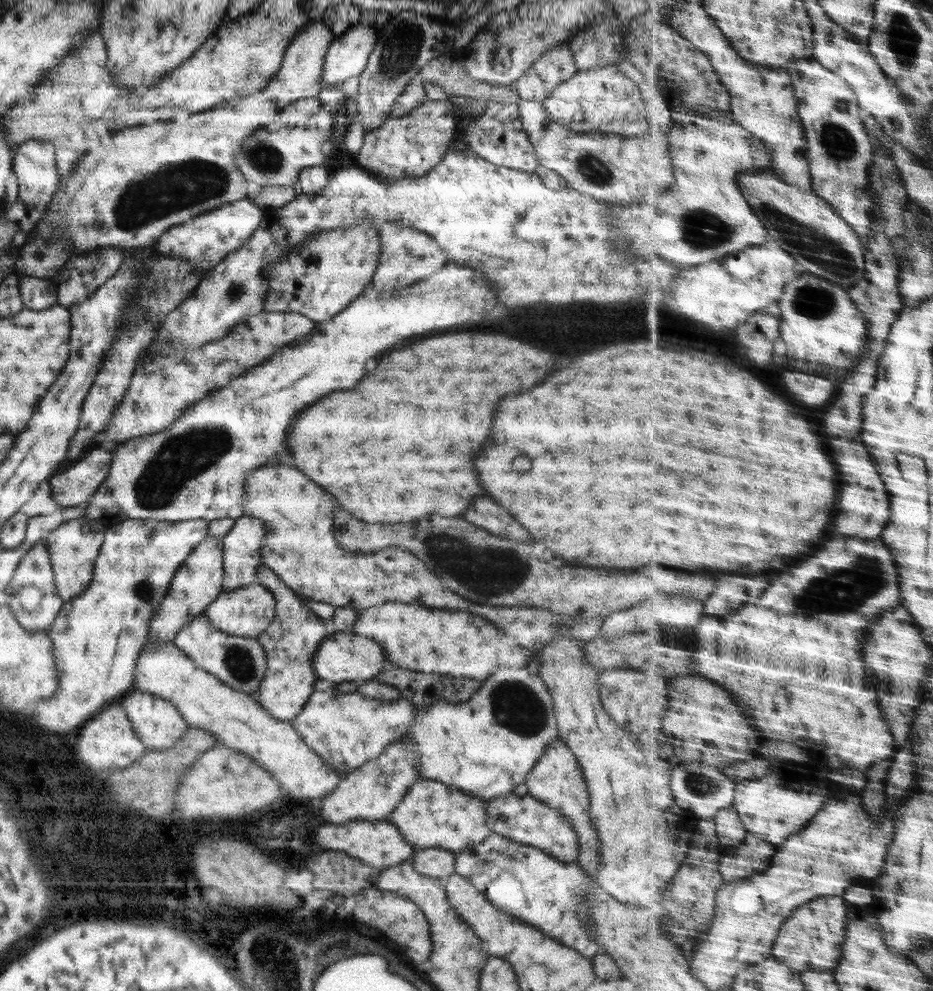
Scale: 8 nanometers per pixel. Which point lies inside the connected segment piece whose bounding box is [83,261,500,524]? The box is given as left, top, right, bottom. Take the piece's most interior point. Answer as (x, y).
(196, 469)

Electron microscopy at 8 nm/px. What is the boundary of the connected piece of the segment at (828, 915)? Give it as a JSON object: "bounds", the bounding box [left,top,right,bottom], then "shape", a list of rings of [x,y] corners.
{"bounds":[772,896,850,973],"shape":[[[820,896],[812,900],[810,904],[804,904],[789,917],[781,928],[776,943],[772,950],[772,956],[789,968],[801,972],[820,970],[835,973],[840,960],[844,957],[844,940],[850,904],[843,896]]]}

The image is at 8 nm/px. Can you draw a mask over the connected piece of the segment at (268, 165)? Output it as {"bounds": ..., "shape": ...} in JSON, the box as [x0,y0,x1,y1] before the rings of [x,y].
{"bounds":[234,97,332,188],"shape":[[[317,97],[299,99],[288,104],[272,121],[258,128],[234,154],[237,170],[247,182],[259,186],[290,186],[296,188],[299,171],[308,166],[321,166],[326,144],[332,135],[332,112]]]}

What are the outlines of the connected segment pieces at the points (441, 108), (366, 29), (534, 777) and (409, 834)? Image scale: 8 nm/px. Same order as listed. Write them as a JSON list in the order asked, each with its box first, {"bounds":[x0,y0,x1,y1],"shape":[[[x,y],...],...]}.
[{"bounds":[354,99,458,179],"shape":[[[425,99],[419,106],[412,108],[407,114],[400,117],[385,118],[383,124],[364,133],[362,146],[354,158],[360,168],[379,179],[409,179],[423,176],[433,168],[451,142],[457,138],[458,113],[448,100]]]},{"bounds":[321,20,378,86],"shape":[[[358,20],[327,47],[321,78],[324,84],[337,86],[364,68],[377,41],[378,26],[363,25]]]},{"bounds":[522,739,599,875],"shape":[[[555,739],[544,748],[543,754],[537,762],[529,769],[525,780],[522,782],[527,788],[527,795],[544,802],[551,808],[560,812],[575,831],[578,840],[578,855],[575,863],[585,873],[592,875],[596,872],[599,853],[596,832],[593,830],[588,812],[589,799],[586,791],[586,784],[582,777],[582,770],[577,764],[577,759],[569,752],[570,750],[561,742]]]},{"bounds":[385,778,491,854],"shape":[[[417,778],[385,820],[397,828],[404,841],[415,849],[440,848],[456,854],[479,844],[491,833],[486,823],[485,805],[481,799],[465,795],[457,788]]]}]

